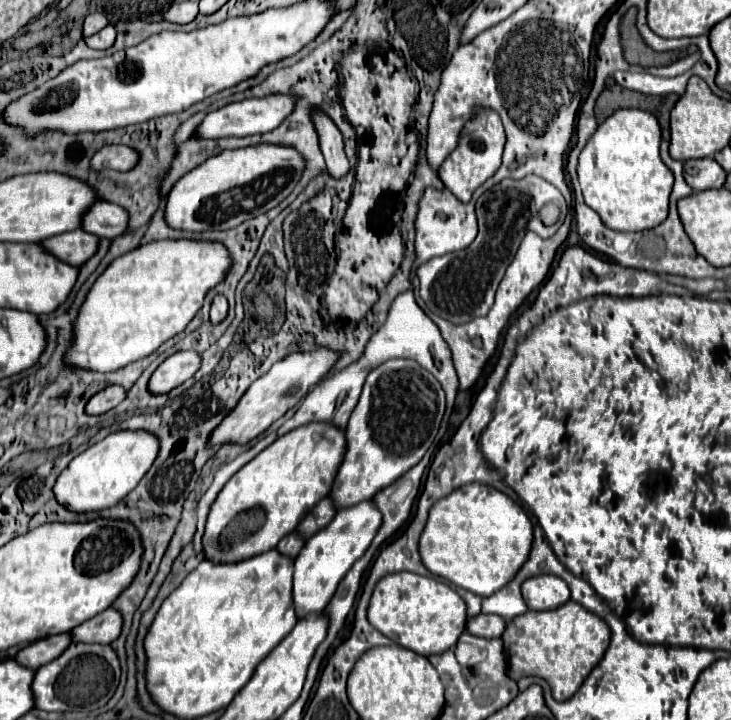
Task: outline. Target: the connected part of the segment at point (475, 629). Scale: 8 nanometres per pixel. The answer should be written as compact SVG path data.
M480 614L478 618L468 620L468 632L484 638L500 638L506 630L506 620L492 614Z

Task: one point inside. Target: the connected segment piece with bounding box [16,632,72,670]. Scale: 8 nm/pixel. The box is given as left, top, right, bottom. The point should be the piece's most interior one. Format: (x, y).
(37, 654)

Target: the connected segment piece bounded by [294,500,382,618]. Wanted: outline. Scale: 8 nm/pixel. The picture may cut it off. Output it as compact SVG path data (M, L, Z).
M364 500L350 508L338 510L334 520L326 528L306 540L304 548L294 560L294 606L298 610L298 618L320 612L328 606L338 582L344 578L350 566L368 550L380 526L382 512L378 510L376 502Z

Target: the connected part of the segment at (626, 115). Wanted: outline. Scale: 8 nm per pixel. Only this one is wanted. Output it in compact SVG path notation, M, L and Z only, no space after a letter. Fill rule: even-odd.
M616 110L592 134L578 160L578 178L586 204L618 232L640 232L668 218L672 170L660 158L660 124L644 110Z

